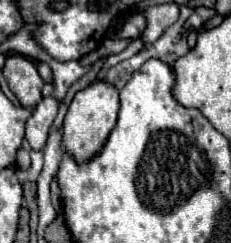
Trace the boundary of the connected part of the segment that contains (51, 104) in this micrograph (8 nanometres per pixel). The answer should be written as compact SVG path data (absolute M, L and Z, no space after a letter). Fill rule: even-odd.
M44 97L32 111L28 123L26 123L26 139L32 145L32 149L42 149L46 145L46 137L50 131L50 125L58 113L58 99L56 97Z

